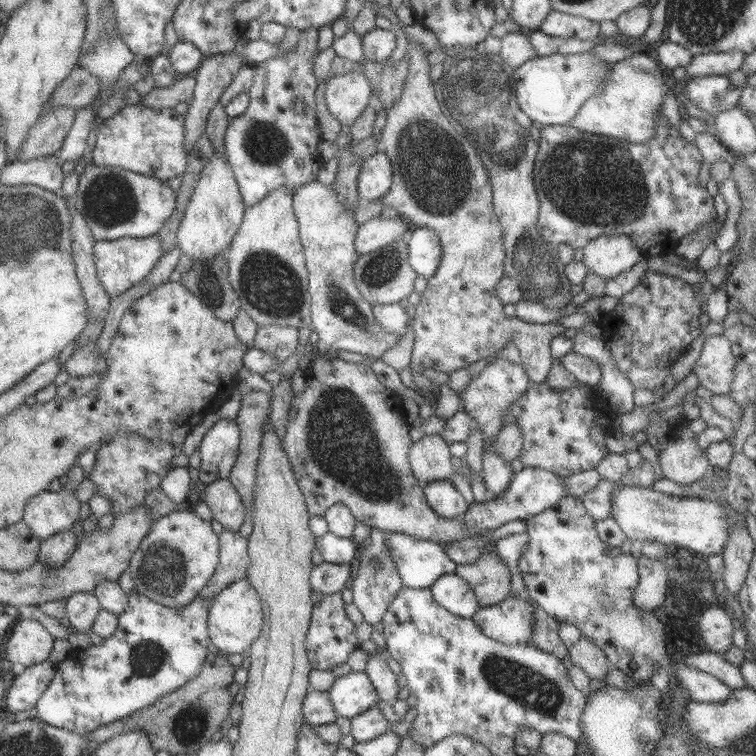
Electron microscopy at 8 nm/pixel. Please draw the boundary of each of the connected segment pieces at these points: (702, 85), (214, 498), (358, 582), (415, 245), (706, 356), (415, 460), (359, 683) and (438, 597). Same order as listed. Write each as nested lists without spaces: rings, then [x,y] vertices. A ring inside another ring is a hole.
[[[710,74],[687,79],[686,84],[689,99],[708,114],[736,109],[739,104],[743,87],[730,82],[728,75]]]
[[[218,479],[205,486],[203,502],[210,507],[213,519],[226,531],[236,532],[246,520],[242,498],[230,479]]]
[[[371,528],[372,542],[367,549],[361,548],[362,556],[359,558],[360,563],[355,568],[354,581],[352,582],[353,603],[363,614],[364,621],[372,625],[381,622],[383,614],[403,587],[402,579],[397,573],[397,568],[385,543],[386,535],[387,533],[379,528]]]
[[[412,227],[413,233],[408,243],[408,262],[416,274],[432,278],[443,257],[440,237],[426,227]]]
[[[723,333],[704,340],[701,355],[692,369],[700,386],[714,395],[730,395],[736,359],[729,338]]]
[[[425,435],[410,448],[413,475],[424,487],[434,480],[447,480],[453,474],[449,445],[439,435]]]
[[[350,671],[337,677],[328,690],[338,717],[351,718],[376,706],[379,698],[366,671]]]
[[[455,572],[442,575],[429,589],[438,604],[462,618],[472,618],[481,607],[470,584]]]

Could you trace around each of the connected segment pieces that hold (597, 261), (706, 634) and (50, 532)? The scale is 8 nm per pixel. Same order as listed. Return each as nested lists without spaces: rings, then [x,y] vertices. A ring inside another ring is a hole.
[[[627,234],[600,235],[583,248],[584,264],[606,280],[644,260],[643,252]]]
[[[721,606],[708,608],[699,621],[700,634],[704,642],[710,650],[718,654],[726,653],[733,645],[732,632],[736,625],[734,618],[730,618]]]
[[[74,461],[67,472],[69,479],[61,491],[41,492],[26,503],[23,522],[43,541],[73,528],[77,522],[81,503],[73,490],[85,479],[84,473],[78,461]]]

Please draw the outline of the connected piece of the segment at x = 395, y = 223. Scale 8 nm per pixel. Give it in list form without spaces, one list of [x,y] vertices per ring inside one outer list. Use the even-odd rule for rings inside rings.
[[[382,216],[373,218],[358,229],[355,238],[356,250],[361,255],[374,252],[402,236],[408,228],[411,228],[410,223],[401,216],[395,219],[382,219]]]

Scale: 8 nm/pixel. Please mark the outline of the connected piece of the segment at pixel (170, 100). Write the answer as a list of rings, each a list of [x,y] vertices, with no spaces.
[[[192,74],[182,76],[176,79],[173,83],[163,87],[155,87],[142,97],[140,102],[146,104],[148,108],[171,108],[180,103],[189,103],[195,91],[196,78]]]

